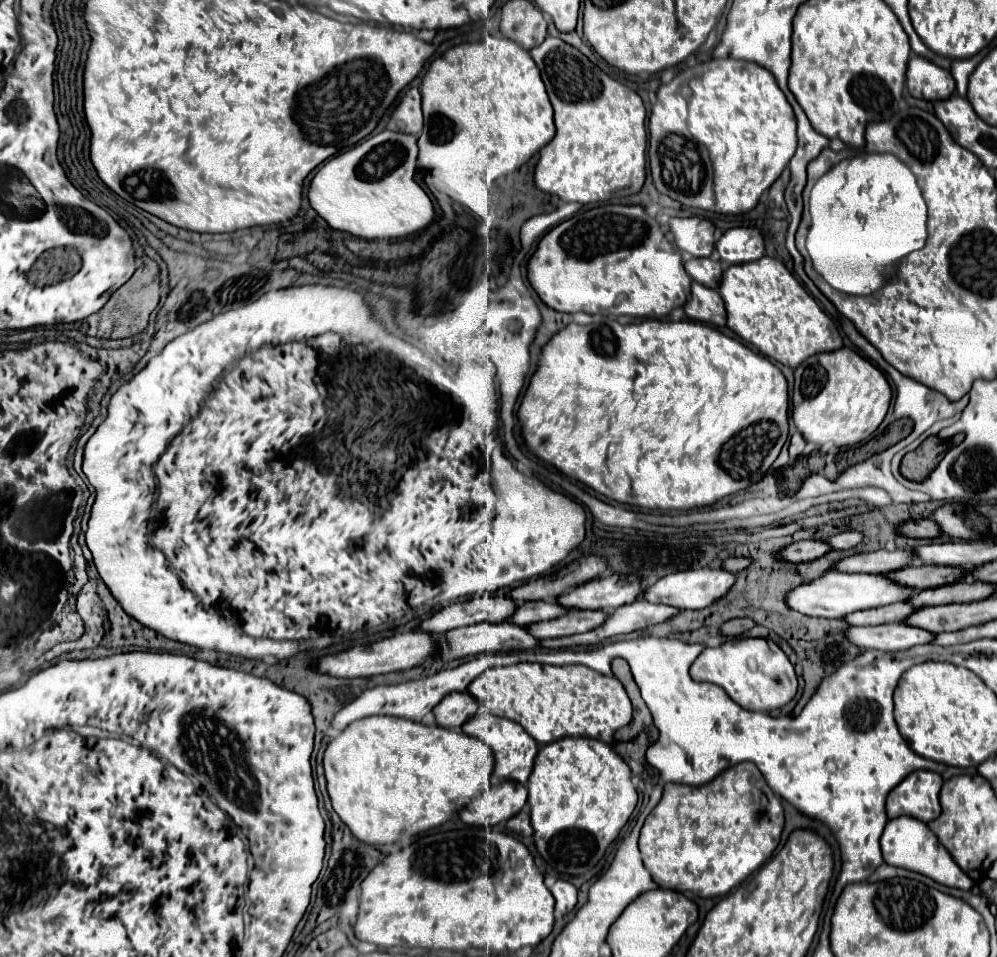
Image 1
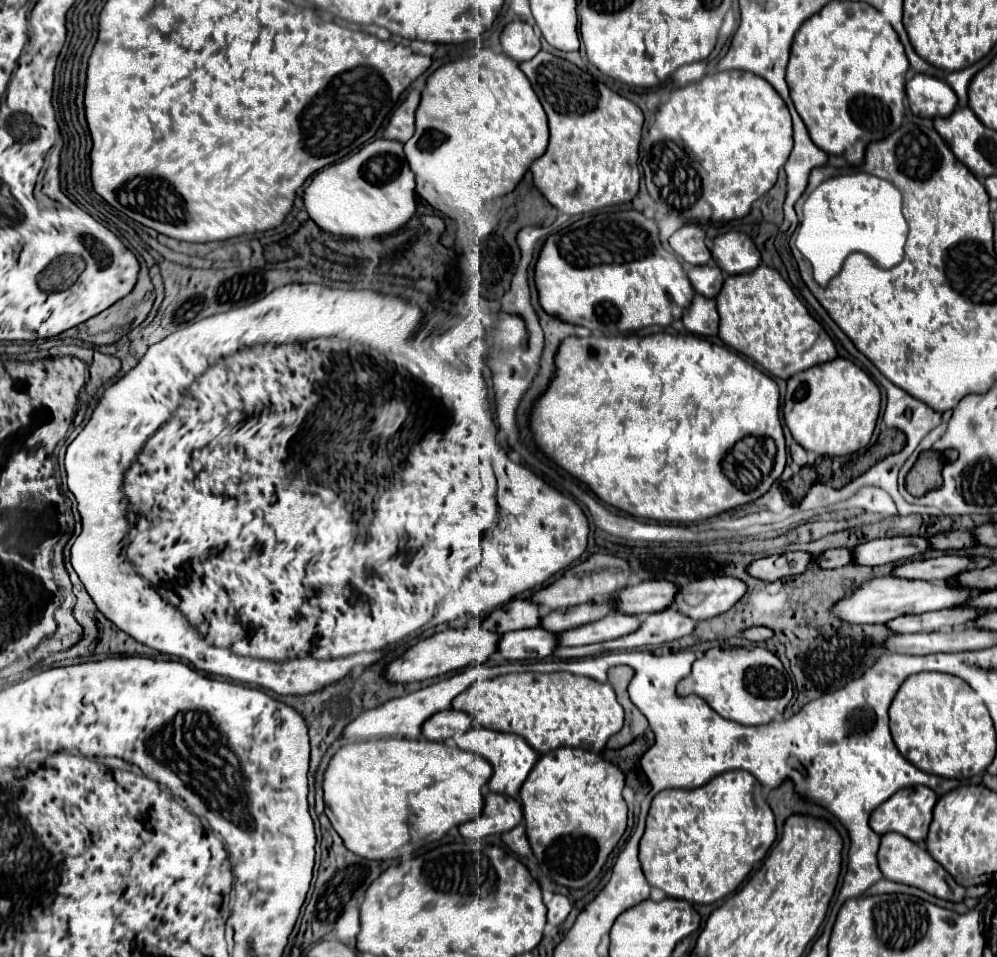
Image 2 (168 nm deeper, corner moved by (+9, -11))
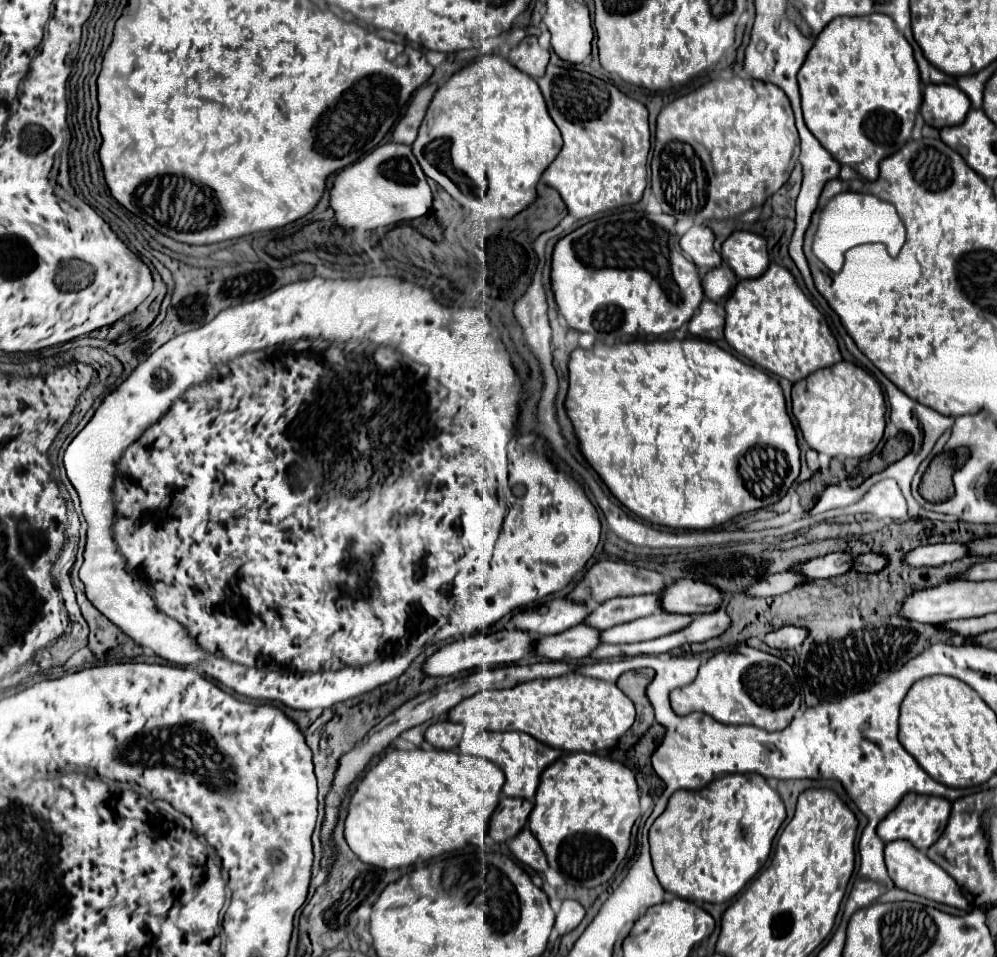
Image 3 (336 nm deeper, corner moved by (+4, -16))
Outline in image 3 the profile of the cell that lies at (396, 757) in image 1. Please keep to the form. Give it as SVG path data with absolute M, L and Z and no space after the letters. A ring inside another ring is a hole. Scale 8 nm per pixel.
M389 750L367 774L365 778L361 780L357 792L351 796L351 802L349 802L349 814L347 814L347 820L345 820L345 840L349 844L349 848L359 856L359 860L367 862L367 864L375 864L377 868L385 868L385 870L391 870L391 868L405 868L405 866L411 866L415 864L419 858L421 860L431 860L435 856L441 856L445 852L451 852L451 850L459 850L463 846L467 846L471 840L479 838L479 836L485 836L487 830L489 830L489 818L493 814L493 810L497 808L501 796L507 796L503 792L503 770L483 758L477 758L477 756L463 756L463 754L457 754L457 752L447 752L447 750Z

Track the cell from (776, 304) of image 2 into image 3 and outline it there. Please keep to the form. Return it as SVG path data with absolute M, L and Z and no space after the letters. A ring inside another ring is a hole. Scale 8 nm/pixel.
M771 264L767 272L755 280L741 280L725 302L725 312L725 340L729 346L753 364L789 382L799 382L811 372L841 360L837 340L823 314L803 294L795 276L779 264Z

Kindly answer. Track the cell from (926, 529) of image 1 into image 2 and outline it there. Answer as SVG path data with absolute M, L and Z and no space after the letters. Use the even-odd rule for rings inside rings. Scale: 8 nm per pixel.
M946 531L946 533L928 537L928 541L930 541L932 549L942 549L942 551L966 549L966 547L974 545L974 537L970 531Z

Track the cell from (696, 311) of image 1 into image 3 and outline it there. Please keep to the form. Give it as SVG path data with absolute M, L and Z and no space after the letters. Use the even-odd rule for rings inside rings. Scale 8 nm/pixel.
M705 298L699 312L689 322L689 332L705 340L721 340L723 328L725 328L725 308Z

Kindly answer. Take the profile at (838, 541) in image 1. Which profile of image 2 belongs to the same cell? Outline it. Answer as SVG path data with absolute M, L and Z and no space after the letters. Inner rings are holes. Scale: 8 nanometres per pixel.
M890 537L872 539L860 543L852 549L852 559L858 565L886 565L906 561L928 549L928 539L924 537Z

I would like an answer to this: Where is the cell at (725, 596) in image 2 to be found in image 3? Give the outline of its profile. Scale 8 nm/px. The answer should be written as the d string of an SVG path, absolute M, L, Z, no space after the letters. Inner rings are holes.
M787 570L787 572L781 572L781 574L773 574L769 578L763 578L759 582L755 582L749 590L751 596L777 596L777 594L783 594L783 592L791 592L793 588L801 586L809 582L807 576L799 574L799 572L793 572L793 570Z

